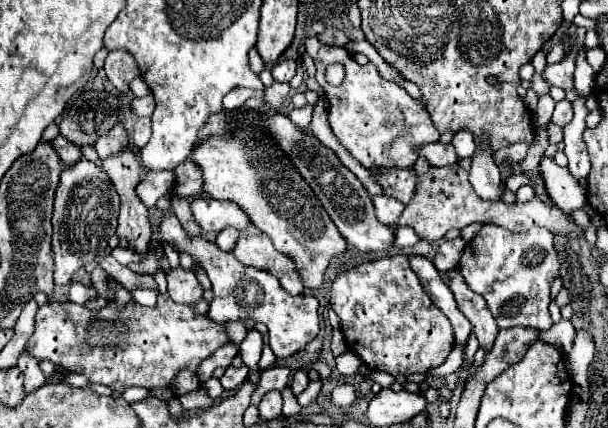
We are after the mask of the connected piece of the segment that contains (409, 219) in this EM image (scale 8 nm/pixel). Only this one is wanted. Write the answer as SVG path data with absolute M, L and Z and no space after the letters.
M458 165L448 167L430 167L426 175L418 179L416 195L412 203L404 209L400 219L394 227L408 225L412 227L420 239L426 241L438 241L444 237L450 229L462 229L470 223L494 223L500 227L506 227L510 231L528 231L530 227L544 227L552 233L562 233L566 237L576 237L582 233L582 227L572 225L568 217L560 209L552 209L544 205L540 199L530 199L526 203L504 203L504 201L484 201L472 191L472 185L468 183L468 173Z

